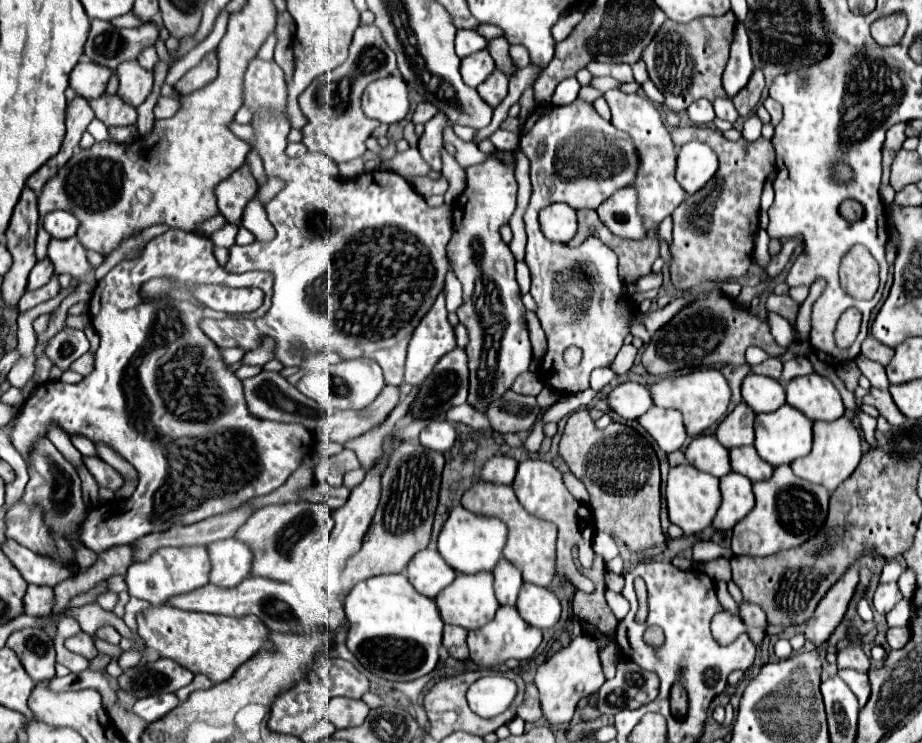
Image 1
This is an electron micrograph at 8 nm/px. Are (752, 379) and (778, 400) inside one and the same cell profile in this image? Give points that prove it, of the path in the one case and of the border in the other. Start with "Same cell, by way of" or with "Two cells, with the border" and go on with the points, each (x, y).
Same cell, by way of (778, 397)

